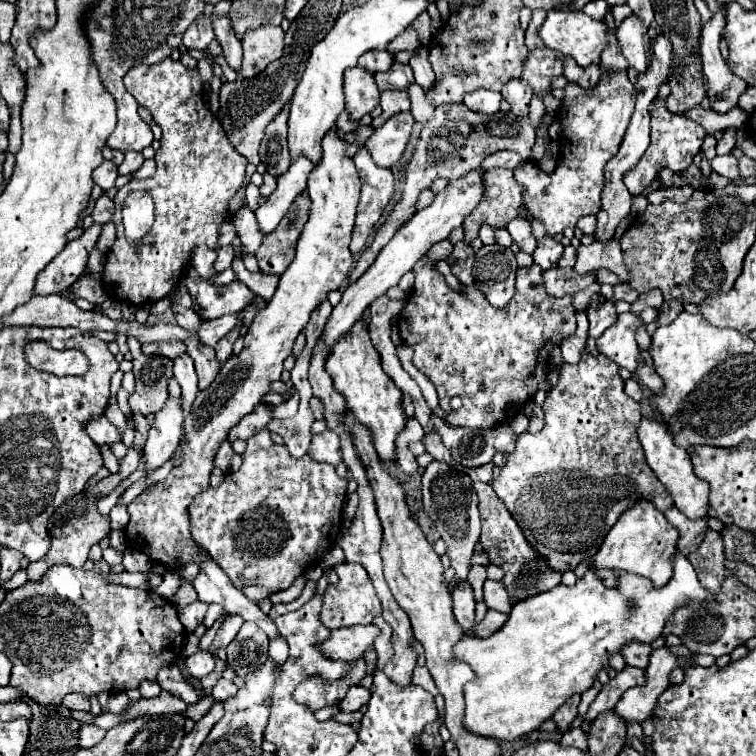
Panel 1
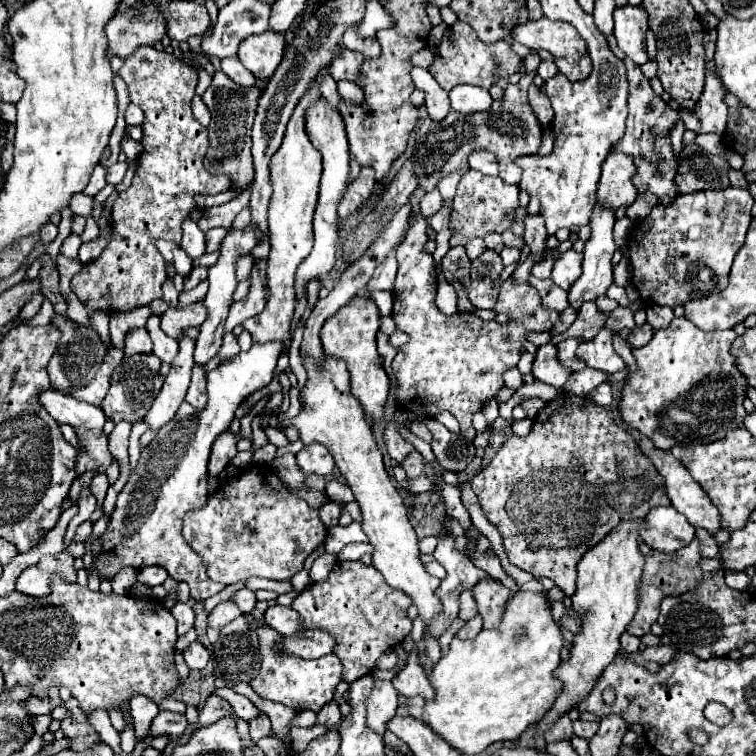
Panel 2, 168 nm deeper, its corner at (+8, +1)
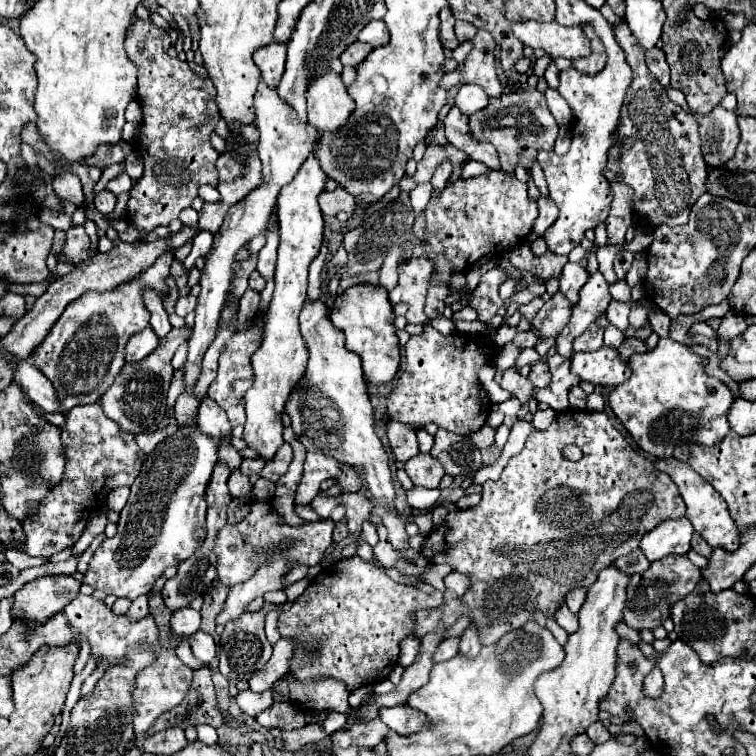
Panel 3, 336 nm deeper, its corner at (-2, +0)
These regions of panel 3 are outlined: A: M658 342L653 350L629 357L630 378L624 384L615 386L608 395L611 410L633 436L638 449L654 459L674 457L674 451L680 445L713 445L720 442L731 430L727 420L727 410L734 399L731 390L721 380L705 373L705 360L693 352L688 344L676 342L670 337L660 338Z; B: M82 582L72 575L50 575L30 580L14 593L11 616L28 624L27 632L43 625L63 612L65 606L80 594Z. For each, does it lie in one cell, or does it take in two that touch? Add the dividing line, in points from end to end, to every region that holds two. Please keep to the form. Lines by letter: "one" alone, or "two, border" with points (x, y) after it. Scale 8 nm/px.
A: one
B: one

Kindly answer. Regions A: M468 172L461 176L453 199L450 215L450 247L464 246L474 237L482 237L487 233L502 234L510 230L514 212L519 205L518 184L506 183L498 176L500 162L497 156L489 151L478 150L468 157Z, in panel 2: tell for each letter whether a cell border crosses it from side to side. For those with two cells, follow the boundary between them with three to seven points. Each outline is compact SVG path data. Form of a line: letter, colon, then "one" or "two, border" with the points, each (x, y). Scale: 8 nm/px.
A: two, border (469, 169), (483, 173), (497, 176)

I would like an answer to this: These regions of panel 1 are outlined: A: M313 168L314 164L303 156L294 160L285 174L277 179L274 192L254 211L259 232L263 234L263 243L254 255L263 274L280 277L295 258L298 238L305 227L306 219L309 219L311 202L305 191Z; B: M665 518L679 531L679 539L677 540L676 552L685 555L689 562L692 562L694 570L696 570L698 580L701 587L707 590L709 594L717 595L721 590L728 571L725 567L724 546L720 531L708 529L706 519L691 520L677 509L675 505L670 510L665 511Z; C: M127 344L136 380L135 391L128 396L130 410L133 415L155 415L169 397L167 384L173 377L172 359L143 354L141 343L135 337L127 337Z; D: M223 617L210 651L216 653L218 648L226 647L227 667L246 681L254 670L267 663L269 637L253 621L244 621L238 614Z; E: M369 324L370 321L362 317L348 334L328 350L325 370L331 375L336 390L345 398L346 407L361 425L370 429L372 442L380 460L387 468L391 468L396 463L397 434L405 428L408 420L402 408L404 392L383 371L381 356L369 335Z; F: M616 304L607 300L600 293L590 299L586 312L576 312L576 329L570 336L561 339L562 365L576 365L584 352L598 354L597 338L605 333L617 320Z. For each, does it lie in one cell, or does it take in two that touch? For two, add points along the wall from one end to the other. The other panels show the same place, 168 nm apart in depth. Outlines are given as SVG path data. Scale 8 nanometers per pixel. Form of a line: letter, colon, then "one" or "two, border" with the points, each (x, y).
A: two, border (304, 194), (300, 194), (292, 202), (274, 230), (263, 236)
B: two, border (707, 528), (704, 538), (696, 550), (687, 556)
C: one
D: two, border (244, 621), (235, 634), (225, 646)
E: one
F: two, border (586, 312), (588, 328), (583, 346), (585, 351)

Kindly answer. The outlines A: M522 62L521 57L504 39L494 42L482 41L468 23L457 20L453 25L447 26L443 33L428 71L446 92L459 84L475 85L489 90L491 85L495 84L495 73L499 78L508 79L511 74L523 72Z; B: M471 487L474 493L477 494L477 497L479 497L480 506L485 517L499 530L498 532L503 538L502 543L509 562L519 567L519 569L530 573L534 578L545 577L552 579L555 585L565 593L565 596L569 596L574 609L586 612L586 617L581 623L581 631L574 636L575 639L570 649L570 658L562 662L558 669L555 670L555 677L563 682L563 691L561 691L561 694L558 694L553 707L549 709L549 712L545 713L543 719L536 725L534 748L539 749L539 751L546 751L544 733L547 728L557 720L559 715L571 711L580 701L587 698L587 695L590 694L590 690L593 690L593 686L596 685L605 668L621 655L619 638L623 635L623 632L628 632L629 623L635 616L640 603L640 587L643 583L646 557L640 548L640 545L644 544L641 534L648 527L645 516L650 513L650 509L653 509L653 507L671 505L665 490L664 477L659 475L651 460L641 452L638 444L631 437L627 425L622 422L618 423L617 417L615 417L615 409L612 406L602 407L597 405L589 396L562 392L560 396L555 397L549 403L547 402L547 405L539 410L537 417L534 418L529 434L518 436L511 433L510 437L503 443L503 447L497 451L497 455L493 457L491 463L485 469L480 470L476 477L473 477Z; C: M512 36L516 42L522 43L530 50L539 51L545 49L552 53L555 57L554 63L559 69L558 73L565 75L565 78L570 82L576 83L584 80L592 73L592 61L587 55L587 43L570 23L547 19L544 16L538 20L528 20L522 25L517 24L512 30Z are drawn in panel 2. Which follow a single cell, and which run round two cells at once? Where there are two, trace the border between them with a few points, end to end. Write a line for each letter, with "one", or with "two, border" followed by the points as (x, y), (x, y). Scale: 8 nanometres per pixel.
A: one
B: two, border (644, 518), (638, 517), (623, 520), (578, 561), (575, 566), (575, 587), (570, 597)
C: two, border (586, 55), (576, 63), (570, 63), (561, 57), (555, 58)

